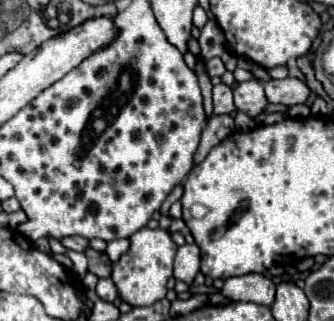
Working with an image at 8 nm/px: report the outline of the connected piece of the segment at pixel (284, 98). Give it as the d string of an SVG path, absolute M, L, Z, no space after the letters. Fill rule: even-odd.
M293 77L285 79L269 79L265 83L265 97L269 103L281 103L281 105L297 105L305 103L309 97L309 87Z

